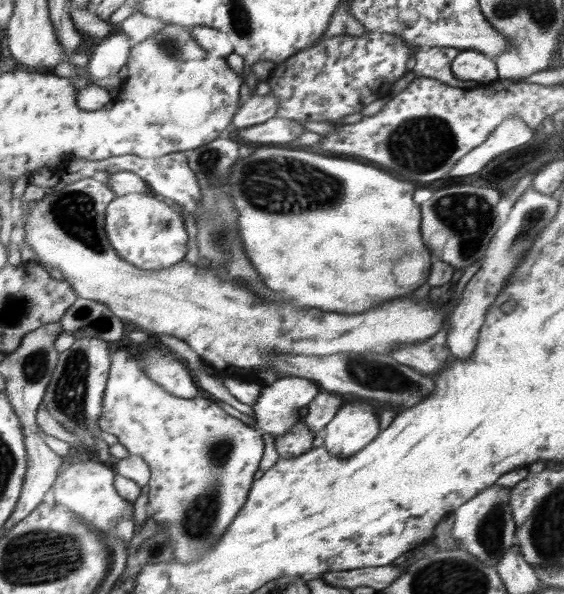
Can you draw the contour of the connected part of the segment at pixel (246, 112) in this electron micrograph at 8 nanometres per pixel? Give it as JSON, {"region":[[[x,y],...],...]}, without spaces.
{"region":[[[272,91],[266,95],[253,93],[252,97],[238,108],[231,122],[236,129],[252,127],[273,118],[278,108],[278,99]]]}

